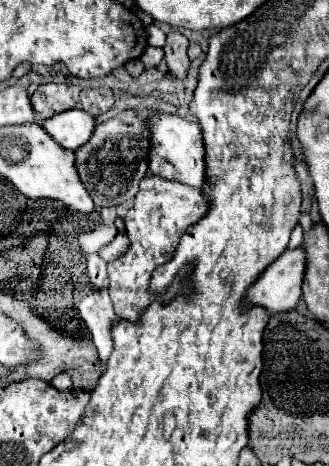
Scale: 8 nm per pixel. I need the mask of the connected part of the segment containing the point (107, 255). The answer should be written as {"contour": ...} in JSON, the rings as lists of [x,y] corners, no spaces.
{"contour":[[[117,234],[111,244],[107,244],[105,248],[101,248],[99,256],[105,262],[111,262],[111,260],[117,260],[119,256],[123,256],[123,252],[127,252],[127,248],[129,248],[129,238],[125,234]]]}

